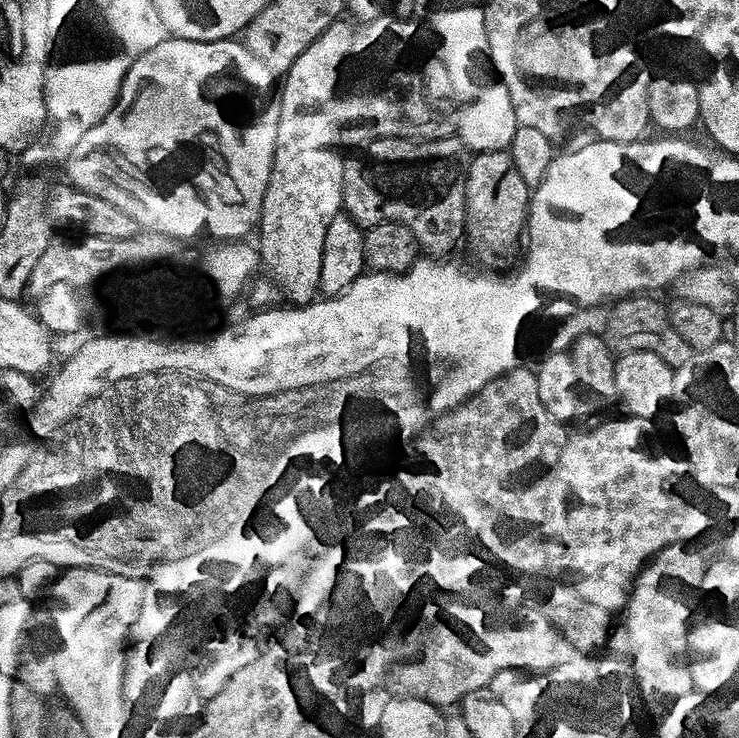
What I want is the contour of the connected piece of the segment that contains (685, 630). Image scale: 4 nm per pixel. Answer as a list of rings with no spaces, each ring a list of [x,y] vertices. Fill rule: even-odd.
[[[691,543],[671,544],[666,546],[653,560],[649,560],[632,585],[624,616],[624,628],[630,655],[632,658],[632,675],[636,678],[636,690],[641,701],[652,708],[663,710],[673,700],[682,698],[682,694],[693,691],[692,665],[688,659],[688,634],[694,620],[692,607],[696,596],[701,595],[700,587],[704,581],[706,559]]]

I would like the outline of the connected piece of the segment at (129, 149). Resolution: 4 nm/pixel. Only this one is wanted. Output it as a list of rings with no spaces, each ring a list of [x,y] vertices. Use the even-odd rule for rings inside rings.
[[[169,38],[158,42],[154,50],[146,50],[130,66],[126,78],[120,87],[118,98],[114,106],[90,130],[86,130],[84,140],[74,146],[74,150],[68,156],[66,169],[71,187],[80,188],[86,194],[98,194],[106,202],[113,206],[119,206],[125,214],[130,214],[134,222],[140,224],[141,229],[157,232],[158,234],[170,234],[173,240],[196,240],[199,236],[213,236],[216,242],[236,242],[248,231],[255,229],[260,222],[262,210],[262,198],[266,194],[266,186],[270,182],[270,170],[274,162],[274,138],[278,138],[278,114],[280,105],[274,95],[274,74],[239,39],[230,40],[177,40]]]

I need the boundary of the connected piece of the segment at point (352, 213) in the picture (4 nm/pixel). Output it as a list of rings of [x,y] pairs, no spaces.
[[[455,135],[444,136],[434,140],[407,140],[406,138],[382,138],[381,140],[369,140],[367,144],[363,145],[353,156],[350,154],[344,156],[344,169],[342,170],[342,178],[344,185],[342,186],[342,194],[344,195],[343,211],[355,224],[360,225],[361,228],[367,230],[375,226],[375,224],[383,224],[384,221],[389,220],[395,224],[406,226],[406,230],[410,230],[410,234],[414,234],[417,245],[421,249],[424,248],[429,257],[440,258],[455,246],[456,243],[461,243],[462,237],[465,235],[464,231],[464,203],[466,202],[466,182],[468,181],[468,162],[469,157],[466,155],[466,149]]]

